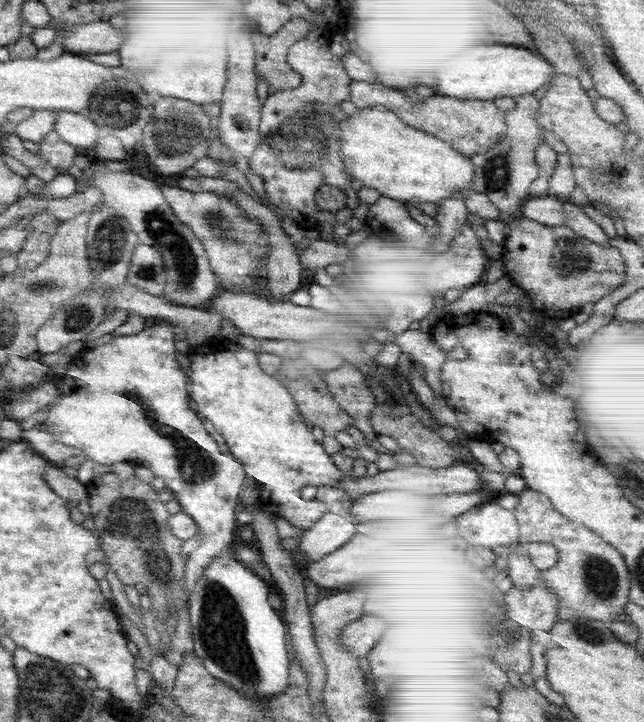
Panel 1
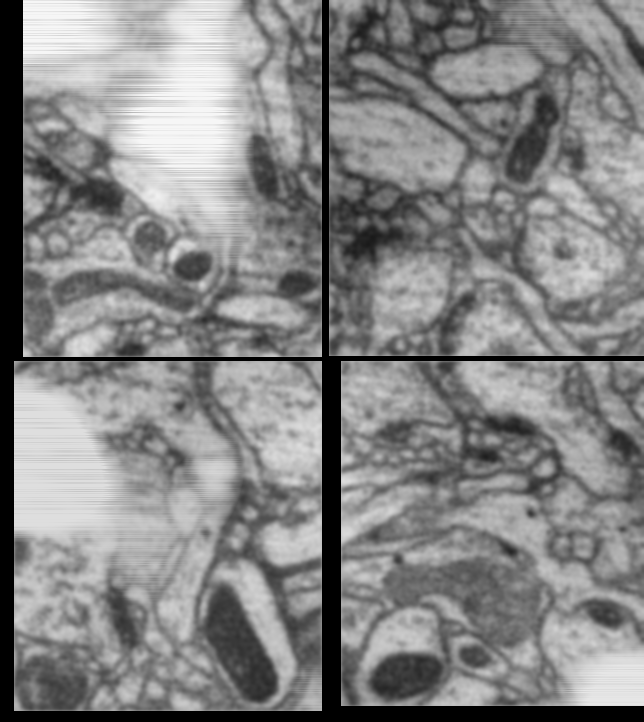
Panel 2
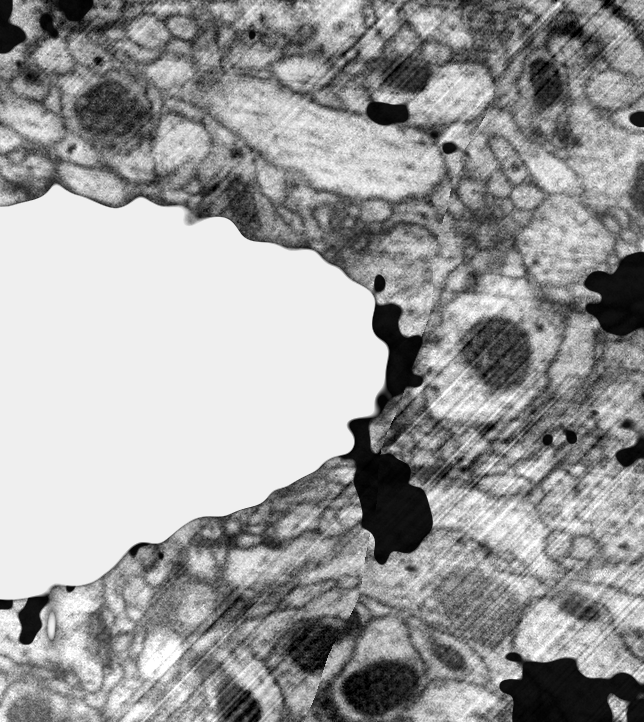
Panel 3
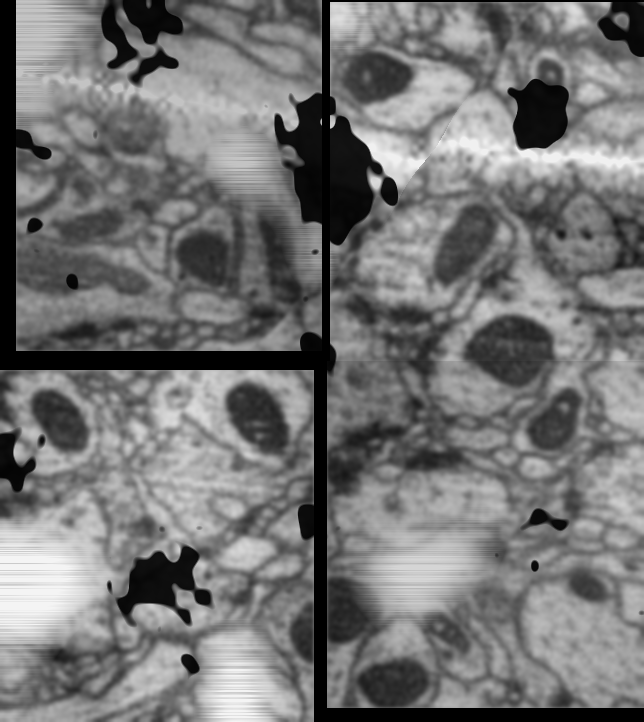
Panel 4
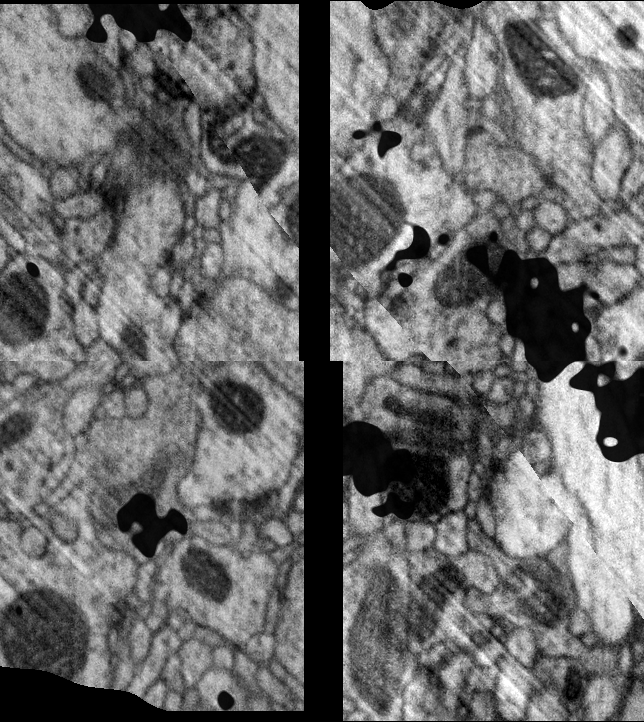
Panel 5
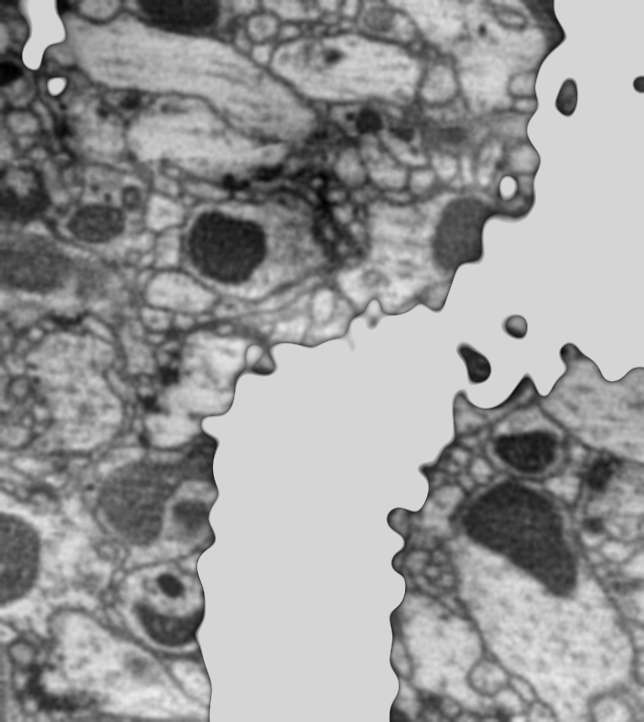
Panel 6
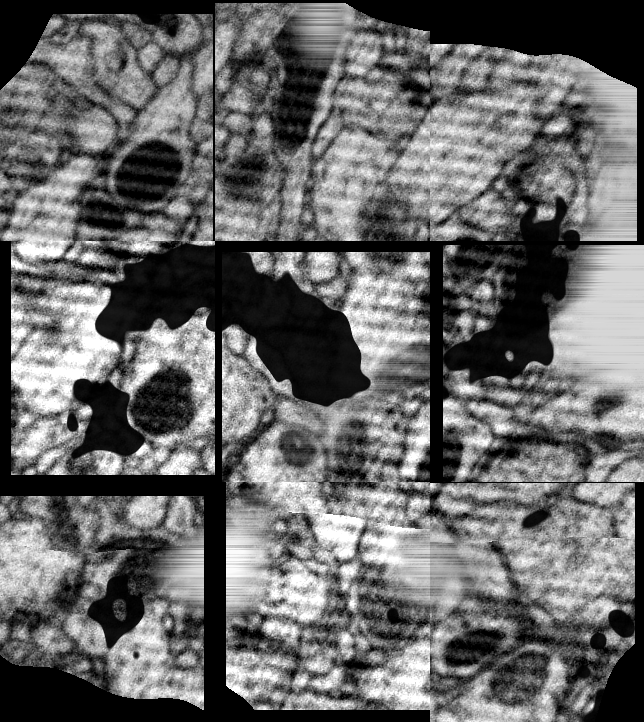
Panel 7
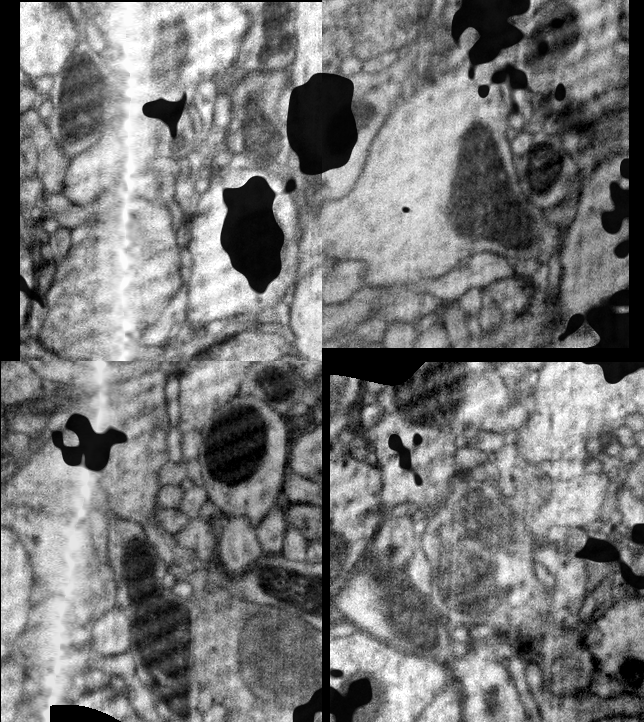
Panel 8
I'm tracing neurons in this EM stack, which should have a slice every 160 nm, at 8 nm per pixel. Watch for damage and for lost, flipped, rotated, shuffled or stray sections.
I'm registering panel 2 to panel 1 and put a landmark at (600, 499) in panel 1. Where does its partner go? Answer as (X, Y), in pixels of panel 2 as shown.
(630, 488)

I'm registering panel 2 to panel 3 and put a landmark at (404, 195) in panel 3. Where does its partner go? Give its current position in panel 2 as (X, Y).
(415, 176)

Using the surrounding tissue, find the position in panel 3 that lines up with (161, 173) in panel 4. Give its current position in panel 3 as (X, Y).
(142, 185)

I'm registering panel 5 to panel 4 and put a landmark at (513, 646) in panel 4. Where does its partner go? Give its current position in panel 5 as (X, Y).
(8, 132)

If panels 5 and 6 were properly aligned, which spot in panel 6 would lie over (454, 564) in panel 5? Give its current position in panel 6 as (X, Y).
(140, 202)

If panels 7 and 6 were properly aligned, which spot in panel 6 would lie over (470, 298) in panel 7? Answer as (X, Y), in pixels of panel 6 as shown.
(465, 467)

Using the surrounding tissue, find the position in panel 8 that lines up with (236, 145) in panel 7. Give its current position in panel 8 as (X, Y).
(171, 503)

